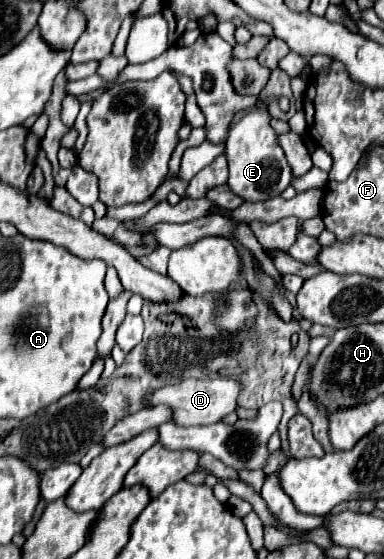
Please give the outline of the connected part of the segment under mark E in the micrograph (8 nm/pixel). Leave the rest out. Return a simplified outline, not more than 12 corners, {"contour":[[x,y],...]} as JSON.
{"contour":[[269,112],[245,114],[227,136],[231,192],[279,196],[291,166]]}

